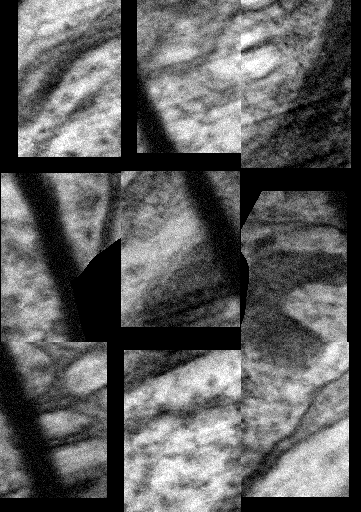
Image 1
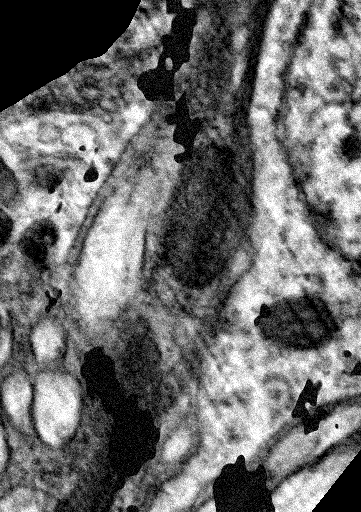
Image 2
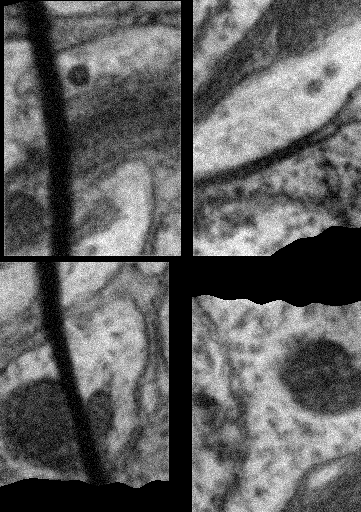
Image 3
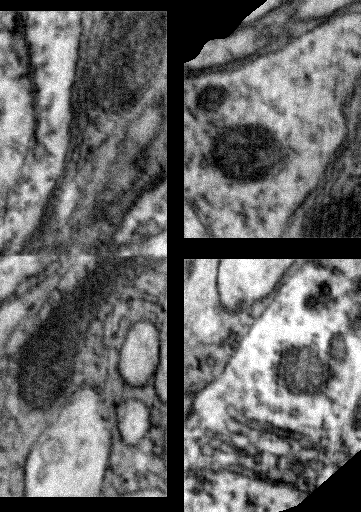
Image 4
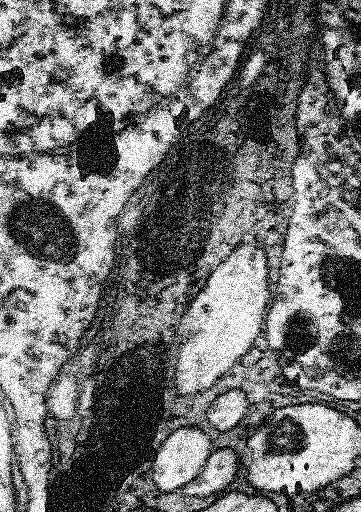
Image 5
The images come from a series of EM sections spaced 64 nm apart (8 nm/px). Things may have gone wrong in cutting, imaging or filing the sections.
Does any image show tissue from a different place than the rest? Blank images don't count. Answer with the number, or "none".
none

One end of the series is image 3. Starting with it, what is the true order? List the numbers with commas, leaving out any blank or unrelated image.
3, 1, 4, 5, 2

